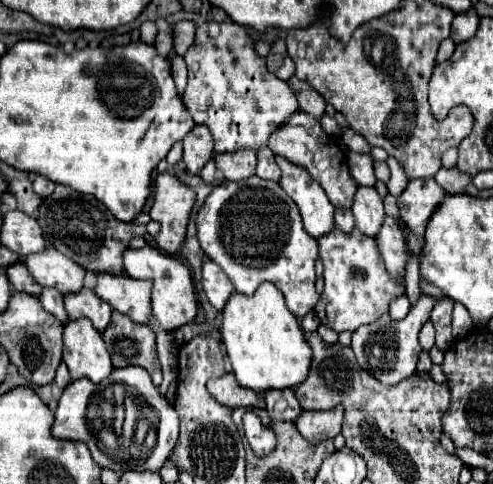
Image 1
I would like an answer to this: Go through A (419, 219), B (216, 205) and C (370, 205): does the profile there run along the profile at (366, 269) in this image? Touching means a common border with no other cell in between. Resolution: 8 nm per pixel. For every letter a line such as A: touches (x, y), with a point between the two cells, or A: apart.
A: apart
B: touches (318, 302)
C: touches (364, 234)

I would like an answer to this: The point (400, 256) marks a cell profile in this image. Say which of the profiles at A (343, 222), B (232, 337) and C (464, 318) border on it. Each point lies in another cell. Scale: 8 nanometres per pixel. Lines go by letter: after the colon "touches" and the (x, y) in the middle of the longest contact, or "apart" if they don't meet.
A: apart
B: apart
C: apart

